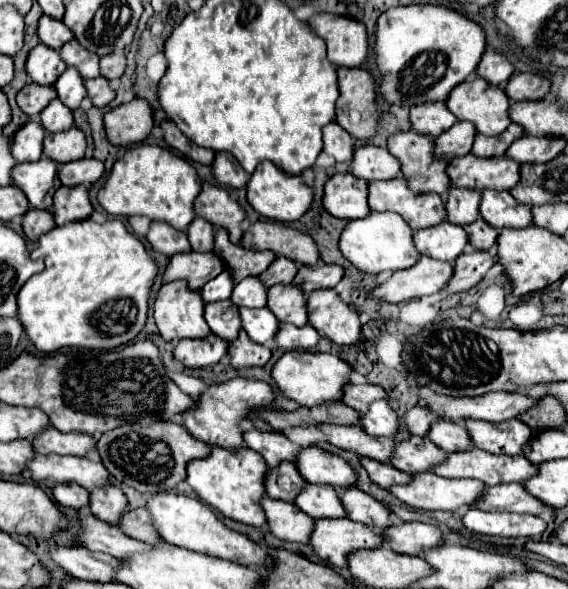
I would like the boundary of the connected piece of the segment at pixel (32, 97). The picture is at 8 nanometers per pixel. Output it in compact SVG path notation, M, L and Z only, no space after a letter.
M27 83L19 93L17 93L17 105L21 107L21 111L29 117L37 117L47 105L49 101L53 101L57 97L53 87L43 87L37 83Z

